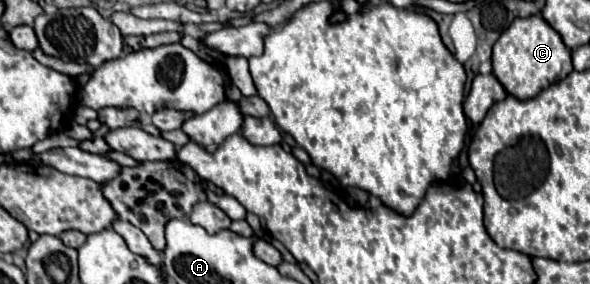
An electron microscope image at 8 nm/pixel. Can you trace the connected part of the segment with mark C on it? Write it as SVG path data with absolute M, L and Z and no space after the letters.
M542 16L518 18L510 24L508 30L502 32L494 44L492 72L508 94L518 100L528 100L550 84L566 78L574 70L570 56L572 54L564 46L560 34Z

